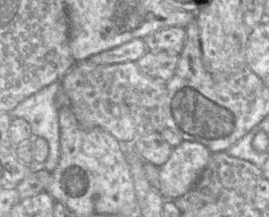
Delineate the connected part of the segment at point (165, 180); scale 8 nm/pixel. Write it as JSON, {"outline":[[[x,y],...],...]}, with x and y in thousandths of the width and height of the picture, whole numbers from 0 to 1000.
{"outline":[[[684,650],[643,677],[628,733],[591,770],[591,885],[613,922],[695,889],[732,839],[784,719],[755,664]]]}

